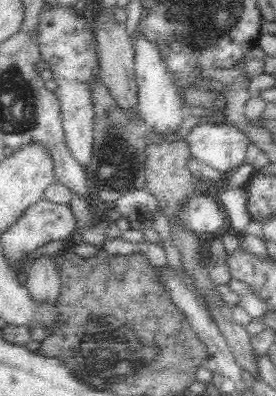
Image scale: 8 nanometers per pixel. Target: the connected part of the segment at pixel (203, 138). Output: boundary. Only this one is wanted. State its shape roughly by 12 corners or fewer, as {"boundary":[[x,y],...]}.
{"boundary":[[196,124],[192,158],[220,173],[245,162],[249,138],[231,124]]}

